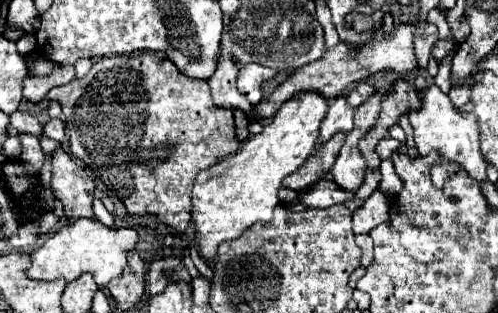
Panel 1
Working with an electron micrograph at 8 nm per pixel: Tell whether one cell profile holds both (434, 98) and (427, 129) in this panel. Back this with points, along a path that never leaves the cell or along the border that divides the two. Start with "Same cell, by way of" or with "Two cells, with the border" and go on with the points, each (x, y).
Same cell, by way of (435, 115)

